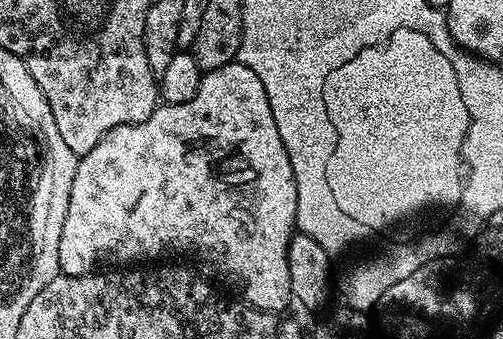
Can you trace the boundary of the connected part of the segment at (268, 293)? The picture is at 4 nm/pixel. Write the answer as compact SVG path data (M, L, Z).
M236 59L225 67L206 70L197 87L197 95L193 95L189 103L160 104L153 115L141 123L113 127L103 136L101 143L93 147L93 151L82 154L76 160L73 187L69 187L69 209L65 211L65 223L61 226L59 236L59 271L65 277L80 277L100 267L131 267L136 263L151 263L154 257L162 253L175 253L178 249L184 249L200 257L221 280L228 281L240 293L236 294L251 308L279 315L293 301L289 283L288 245L297 229L296 211L297 183L293 179L293 165L289 163L289 151L285 151L281 135L277 135L277 123L273 123L273 111L269 111L265 87L261 87L261 79L257 79L249 67Z

